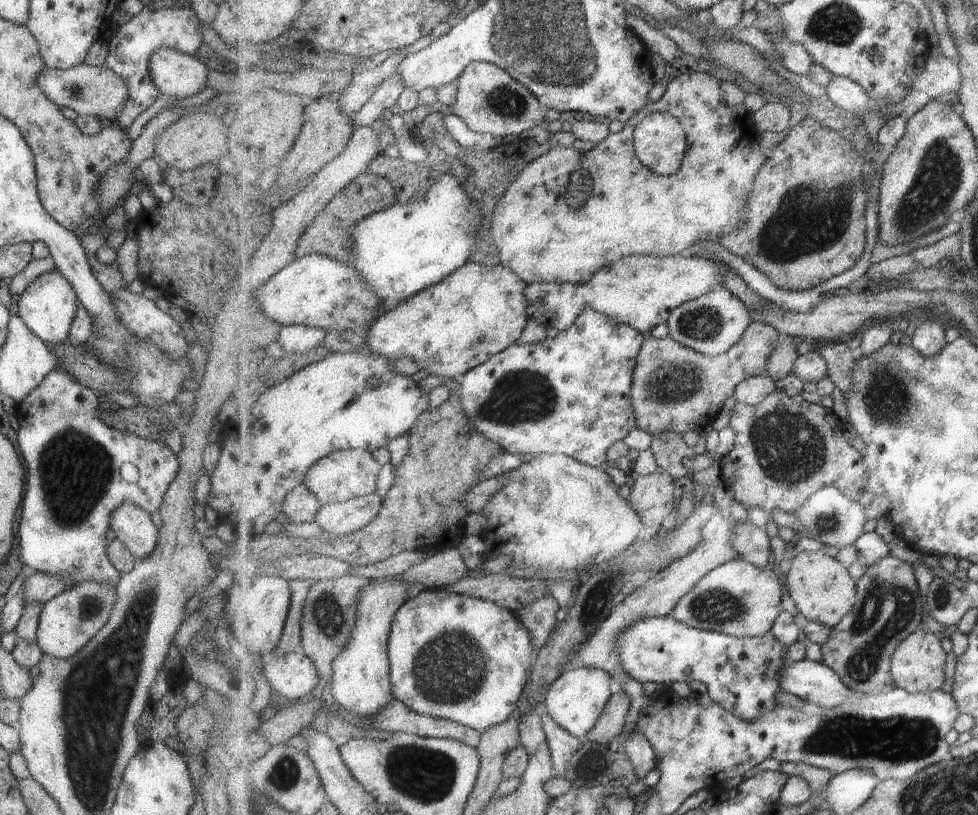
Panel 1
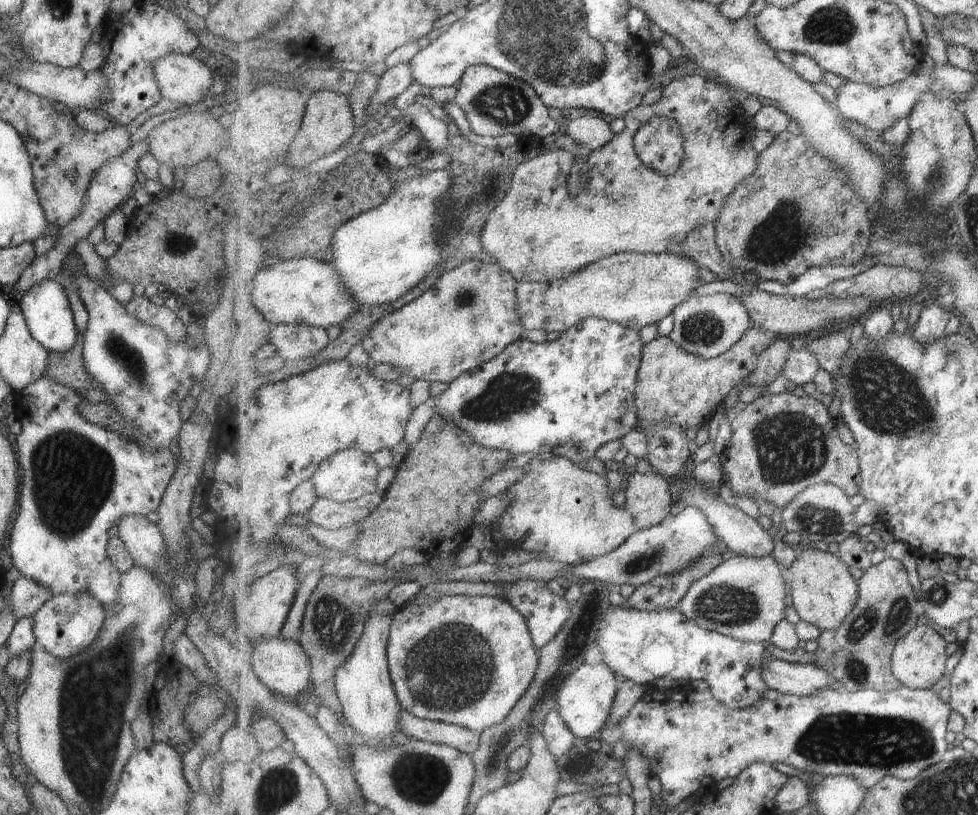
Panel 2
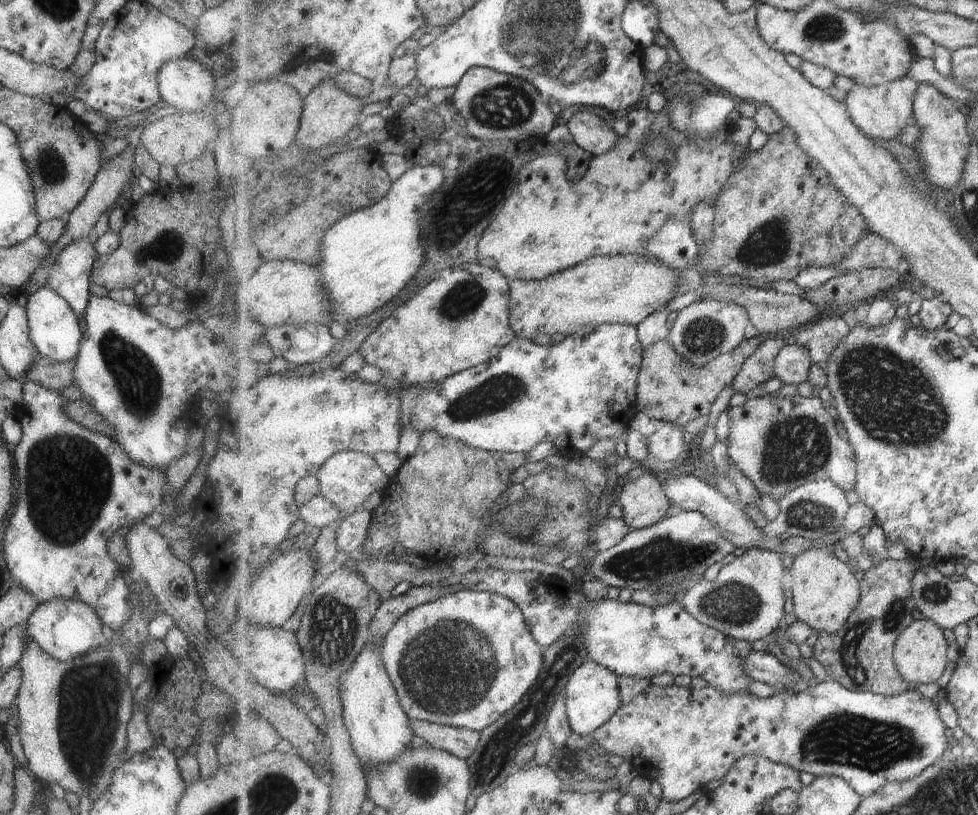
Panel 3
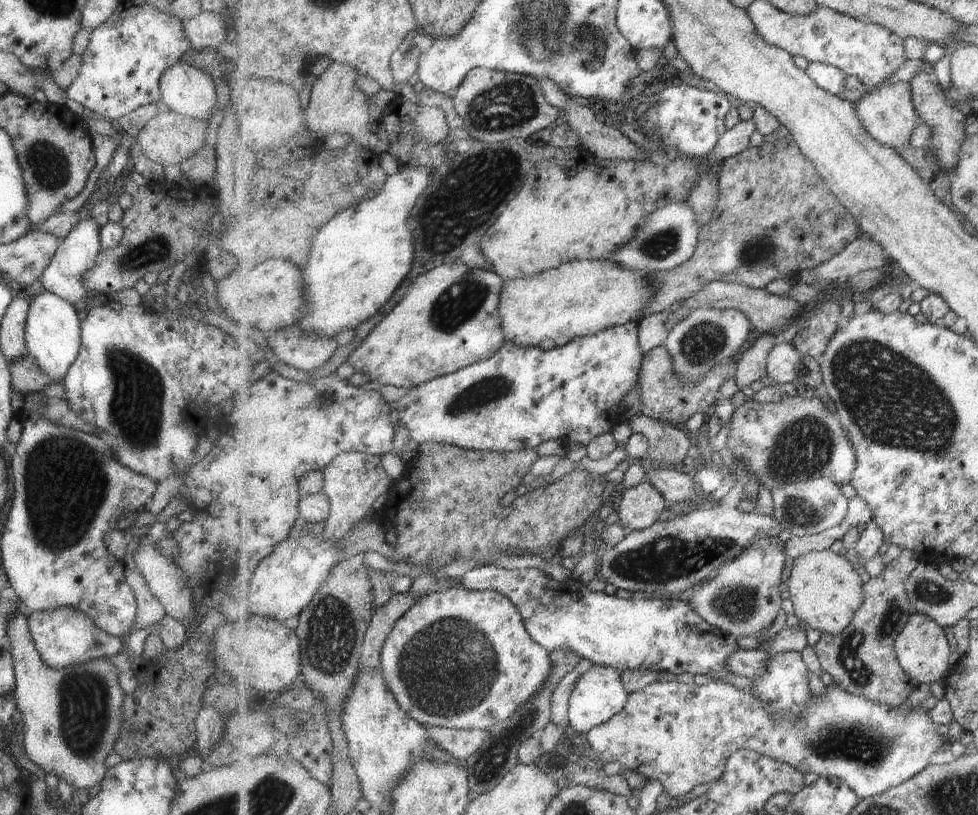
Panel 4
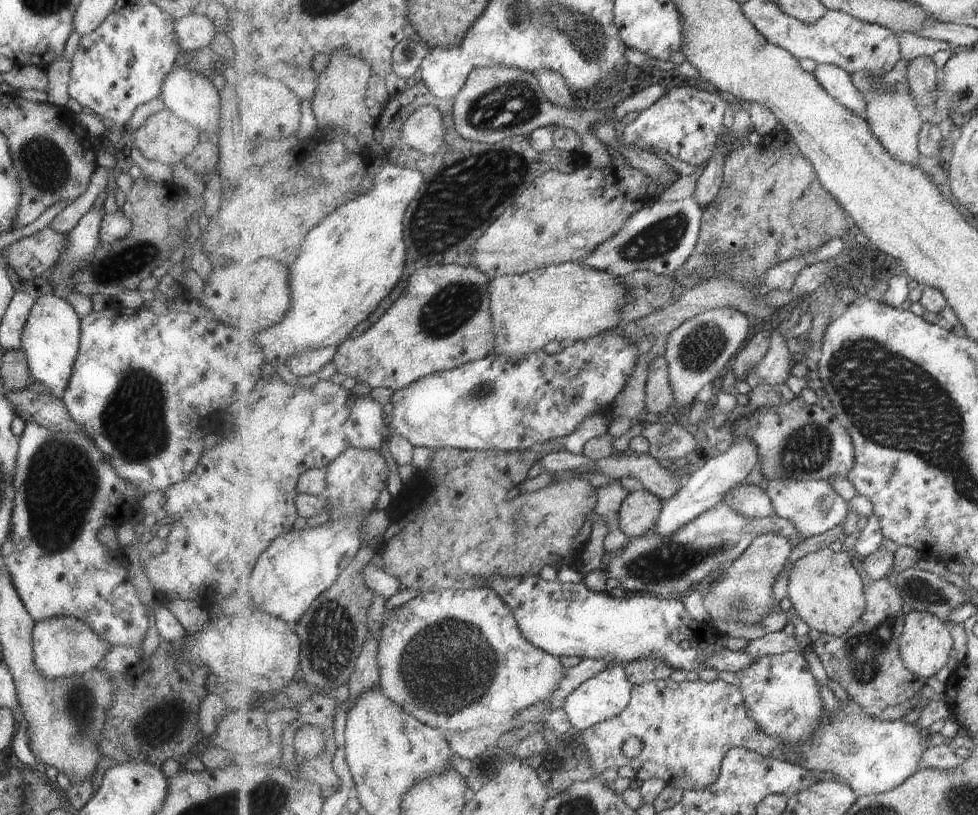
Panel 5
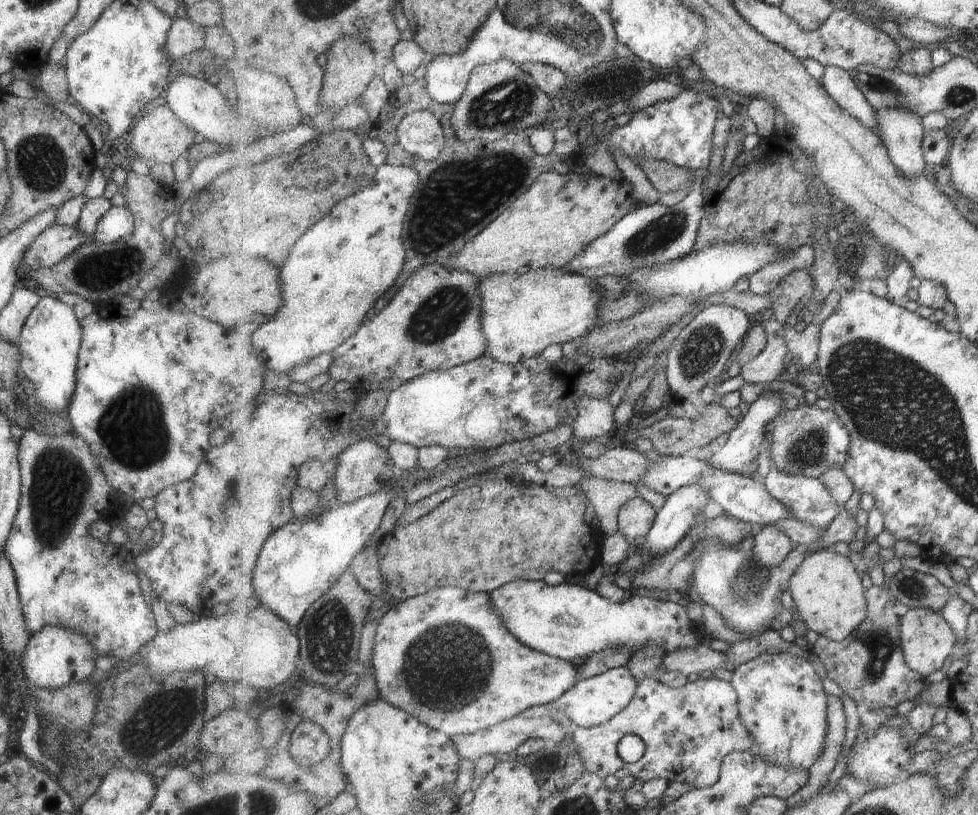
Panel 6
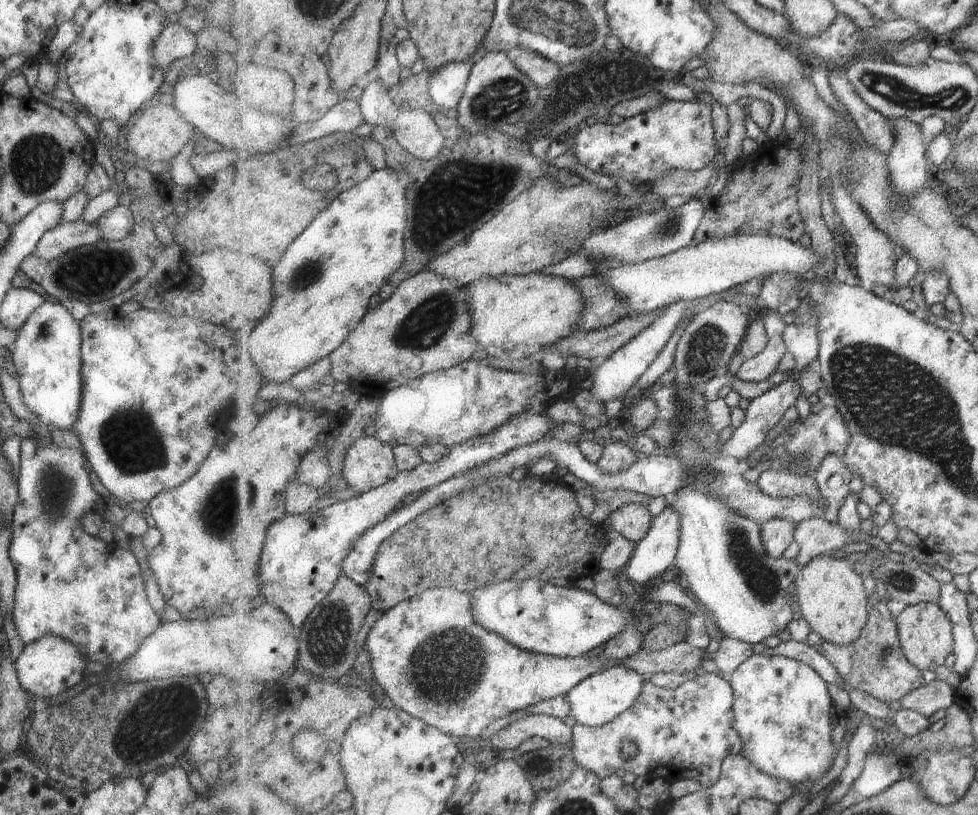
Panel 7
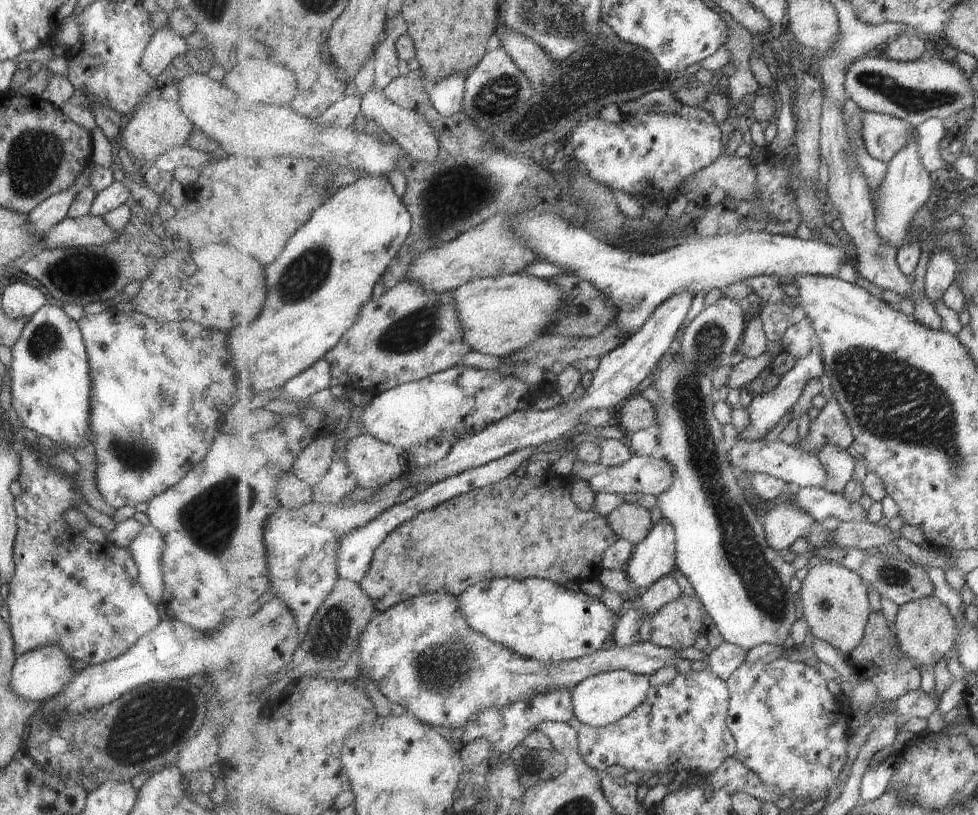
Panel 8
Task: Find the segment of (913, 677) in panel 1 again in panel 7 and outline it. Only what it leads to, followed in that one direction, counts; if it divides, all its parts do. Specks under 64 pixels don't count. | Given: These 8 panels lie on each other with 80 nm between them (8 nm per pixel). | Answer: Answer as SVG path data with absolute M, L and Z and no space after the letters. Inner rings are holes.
M923 602L907 605L896 622L901 646L913 666L921 671L935 671L939 666L950 664L954 658L954 627L951 618L939 604Z

